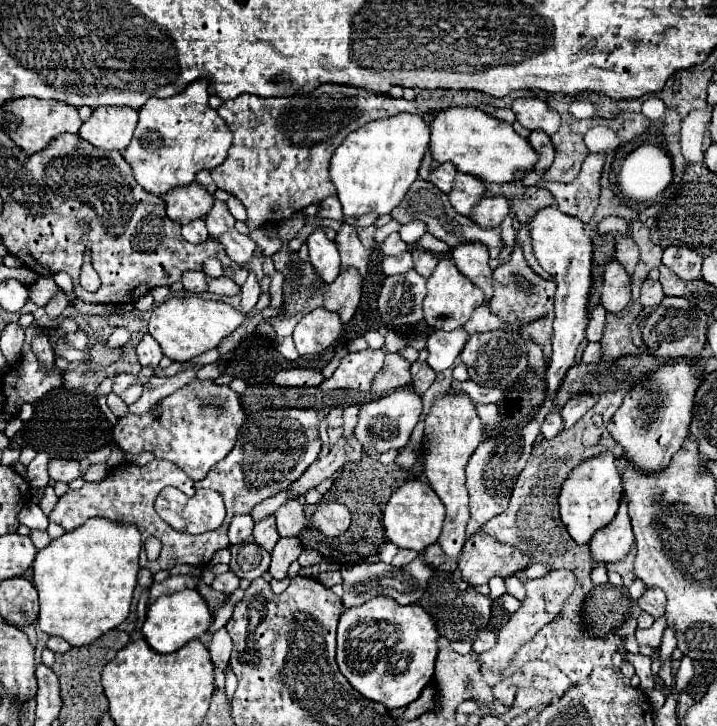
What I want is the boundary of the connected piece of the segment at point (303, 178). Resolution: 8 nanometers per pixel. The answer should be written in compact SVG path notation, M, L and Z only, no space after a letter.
M359 88L359 94L345 96L345 94L295 94L287 98L259 98L253 94L241 94L233 100L225 100L217 114L227 122L229 130L233 132L233 146L229 150L227 160L213 168L213 180L217 188L233 194L243 202L247 208L247 226L249 228L261 228L269 222L277 224L291 214L307 208L311 202L321 202L327 196L335 194L335 186L329 178L329 160L337 146L357 128L365 126L371 120L395 116L399 112L411 112L421 116L425 122L429 122L429 100L419 98L405 100L405 98L393 98L387 94L373 94L369 90Z

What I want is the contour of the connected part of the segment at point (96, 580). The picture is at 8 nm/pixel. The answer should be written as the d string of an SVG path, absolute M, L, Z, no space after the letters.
M89 518L75 532L65 532L61 538L51 540L49 546L37 552L33 560L33 584L39 592L39 618L37 626L49 636L61 636L71 646L87 646L107 630L125 622L137 586L141 534L133 524L119 524L105 518Z

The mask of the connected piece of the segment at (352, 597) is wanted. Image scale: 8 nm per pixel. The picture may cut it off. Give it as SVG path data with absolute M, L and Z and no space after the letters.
M415 558L415 562L411 562L407 566L399 566L399 568L385 564L385 562L359 562L349 568L345 566L341 570L341 574L343 574L343 588L345 588L345 594L341 600L343 600L345 608L351 608L351 606L359 606L371 598L377 598L377 596L389 596L389 598L397 600L399 604L415 604L421 598L433 570L431 570L431 566L427 566L423 562L423 558Z

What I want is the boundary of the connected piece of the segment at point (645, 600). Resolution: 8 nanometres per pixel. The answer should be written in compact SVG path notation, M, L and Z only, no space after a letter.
M649 588L639 600L639 608L651 614L655 620L661 618L665 614L665 594L659 588Z

